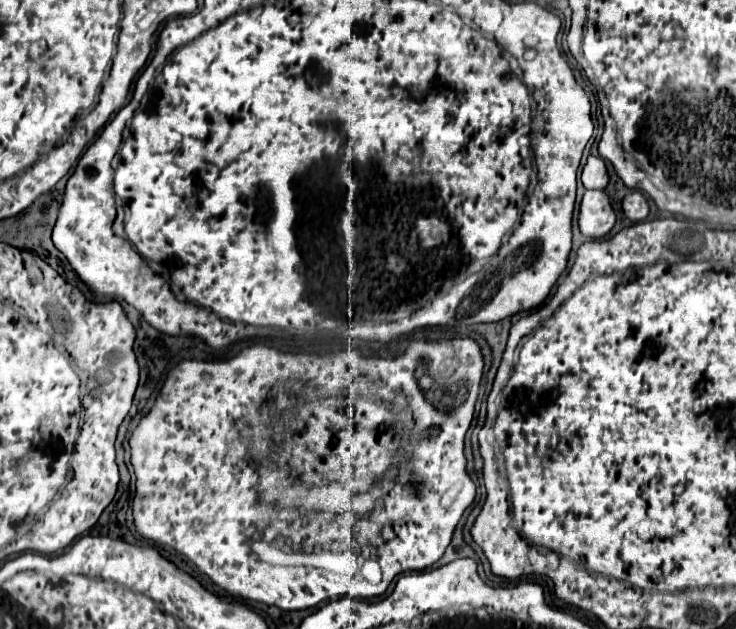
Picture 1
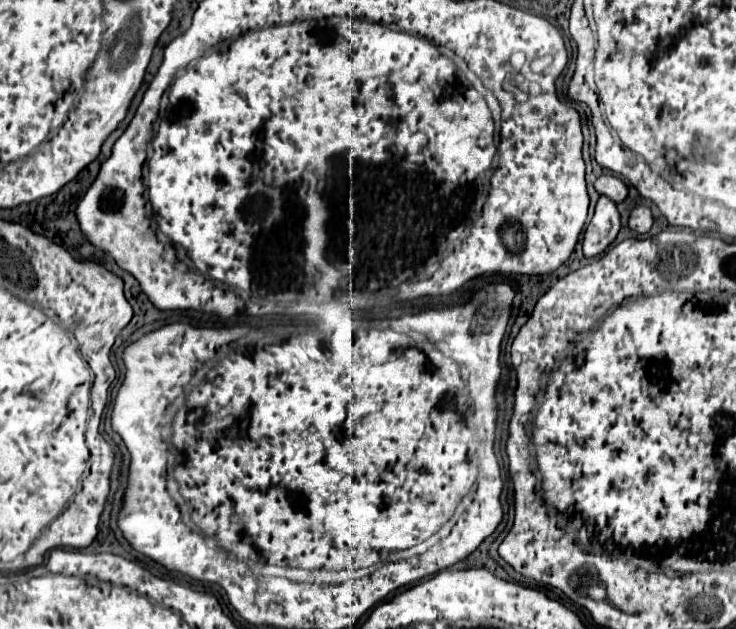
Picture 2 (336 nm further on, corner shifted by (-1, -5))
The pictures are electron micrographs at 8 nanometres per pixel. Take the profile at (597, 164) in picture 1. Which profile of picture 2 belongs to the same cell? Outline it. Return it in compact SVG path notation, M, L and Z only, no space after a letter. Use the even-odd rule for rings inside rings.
M601 175L601 177L595 181L595 189L597 189L601 195L611 197L615 203L625 201L627 195L629 195L627 185L623 183L623 179L613 177L613 175Z

